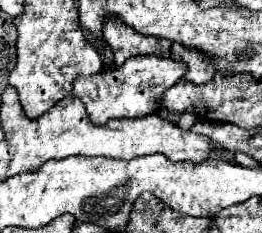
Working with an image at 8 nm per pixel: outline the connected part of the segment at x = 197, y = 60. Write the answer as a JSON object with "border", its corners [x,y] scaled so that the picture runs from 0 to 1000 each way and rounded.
{"border":[[[660,185],[660,202],[653,202],[653,253],[691,262],[691,270],[714,279],[714,313],[706,313],[698,339],[729,348],[744,365],[790,356],[821,322],[813,288],[798,279],[798,253],[782,236],[767,236],[752,210],[721,210],[714,227],[698,227],[698,193]]]}

